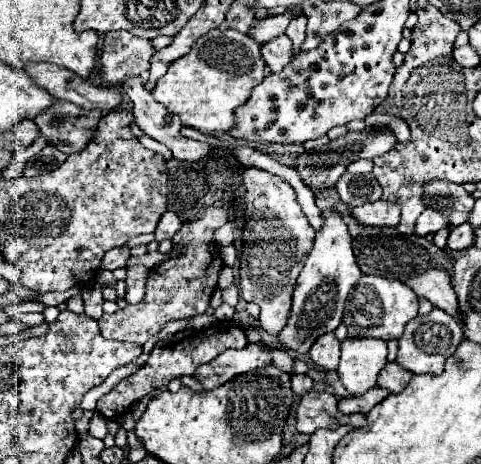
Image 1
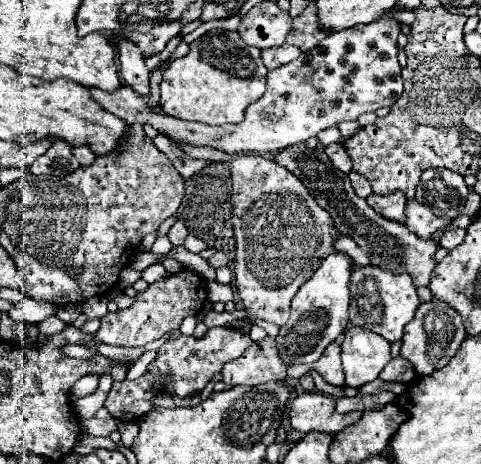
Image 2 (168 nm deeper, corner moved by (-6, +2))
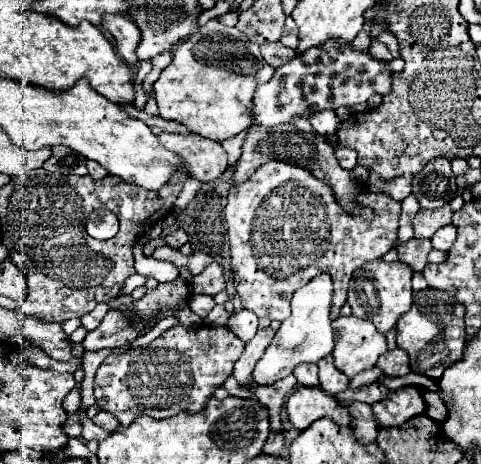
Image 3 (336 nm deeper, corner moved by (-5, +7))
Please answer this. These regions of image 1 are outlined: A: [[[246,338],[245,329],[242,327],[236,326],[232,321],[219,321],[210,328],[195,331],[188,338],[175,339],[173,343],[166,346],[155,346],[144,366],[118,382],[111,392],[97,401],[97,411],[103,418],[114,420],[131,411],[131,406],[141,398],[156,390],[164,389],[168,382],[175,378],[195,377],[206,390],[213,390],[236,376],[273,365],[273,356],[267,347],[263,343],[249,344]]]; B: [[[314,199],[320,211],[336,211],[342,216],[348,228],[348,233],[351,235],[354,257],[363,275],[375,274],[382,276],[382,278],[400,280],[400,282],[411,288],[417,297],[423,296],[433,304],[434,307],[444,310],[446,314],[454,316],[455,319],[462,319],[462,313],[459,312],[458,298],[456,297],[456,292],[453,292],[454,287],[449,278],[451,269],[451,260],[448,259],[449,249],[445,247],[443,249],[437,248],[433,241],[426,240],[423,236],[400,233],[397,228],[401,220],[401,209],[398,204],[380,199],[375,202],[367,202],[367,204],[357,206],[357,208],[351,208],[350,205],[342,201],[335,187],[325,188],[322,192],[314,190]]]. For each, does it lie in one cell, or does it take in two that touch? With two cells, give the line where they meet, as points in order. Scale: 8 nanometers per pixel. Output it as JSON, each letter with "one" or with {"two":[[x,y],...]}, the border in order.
{"A":{"two":[[248,343],[241,348],[222,351],[200,365],[194,372],[195,376]]},"B":{"two":[[353,208],[353,216],[362,223],[396,227]]}}

